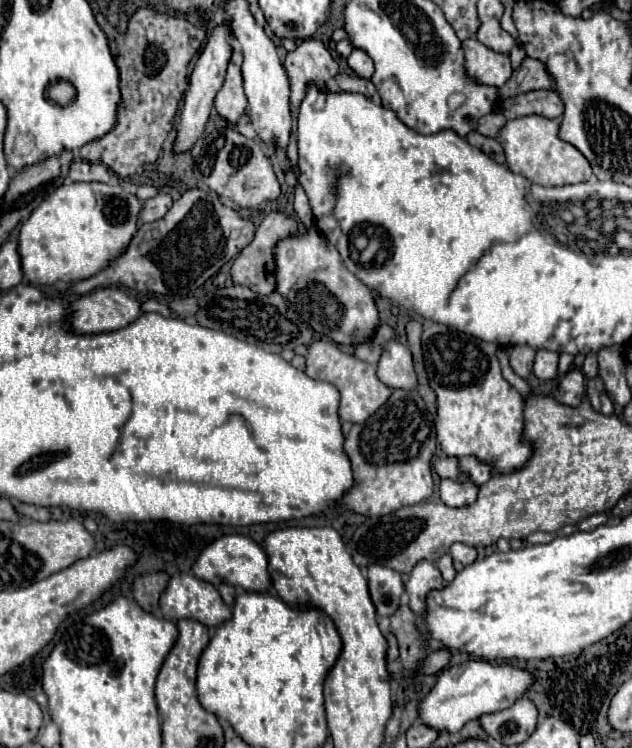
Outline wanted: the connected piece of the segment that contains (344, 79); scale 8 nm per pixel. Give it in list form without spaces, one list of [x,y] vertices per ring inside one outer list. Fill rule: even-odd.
[[[338,72],[336,74],[336,84],[340,90],[352,90],[352,92],[364,92],[366,96],[376,98],[376,86],[372,84],[372,80],[360,78],[356,74],[346,74],[346,72]]]

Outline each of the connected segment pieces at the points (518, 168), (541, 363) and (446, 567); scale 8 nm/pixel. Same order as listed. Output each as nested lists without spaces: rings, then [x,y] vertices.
[[[522,116],[508,120],[500,130],[500,144],[506,152],[506,164],[514,174],[522,174],[534,184],[540,186],[564,186],[592,180],[592,168],[588,160],[572,144],[560,140],[560,124],[544,116]]]
[[[538,350],[534,360],[534,374],[538,380],[552,380],[556,376],[558,366],[558,352],[552,350]]]
[[[444,554],[444,556],[436,562],[436,566],[440,568],[444,582],[450,584],[450,582],[454,580],[454,576],[456,576],[456,570],[454,570],[454,564],[452,564],[452,556],[450,556],[450,554]]]

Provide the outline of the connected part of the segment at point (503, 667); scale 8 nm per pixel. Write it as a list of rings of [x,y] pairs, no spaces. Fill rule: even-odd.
[[[470,658],[462,664],[446,668],[430,694],[420,702],[420,720],[424,724],[448,732],[458,732],[466,722],[478,720],[482,714],[498,712],[510,708],[518,698],[522,698],[534,686],[534,674],[512,666],[512,664],[496,664],[488,660]]]

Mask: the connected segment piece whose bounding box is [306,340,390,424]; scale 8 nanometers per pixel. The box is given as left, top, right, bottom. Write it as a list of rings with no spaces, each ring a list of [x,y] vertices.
[[[316,340],[316,342],[312,342],[308,346],[306,374],[310,378],[314,378],[314,380],[330,382],[330,384],[334,384],[338,388],[338,392],[340,392],[338,416],[340,416],[340,420],[346,420],[346,422],[354,422],[356,424],[356,422],[368,420],[390,396],[390,388],[378,380],[376,368],[372,364],[364,364],[362,360],[354,358],[352,354],[342,352],[332,342]]]

